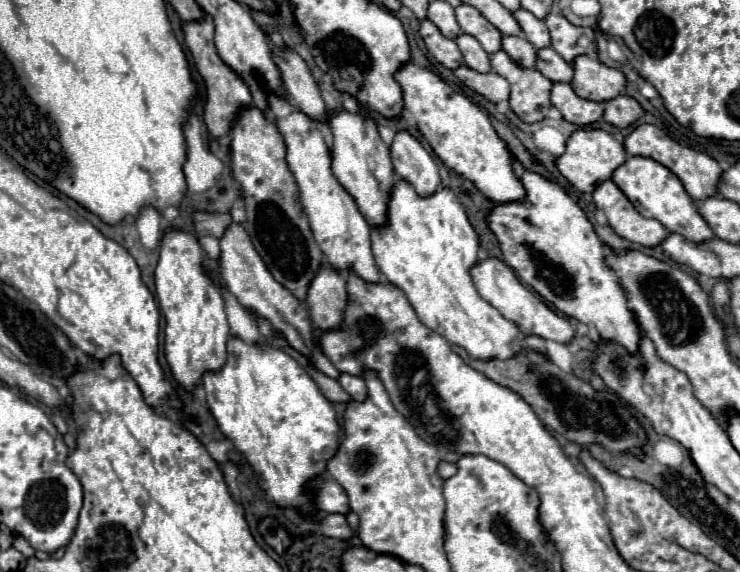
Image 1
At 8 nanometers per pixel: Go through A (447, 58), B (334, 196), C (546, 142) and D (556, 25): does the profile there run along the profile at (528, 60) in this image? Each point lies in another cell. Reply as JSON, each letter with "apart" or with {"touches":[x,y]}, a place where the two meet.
{"A":"apart","B":"apart","C":"apart","D":"apart"}

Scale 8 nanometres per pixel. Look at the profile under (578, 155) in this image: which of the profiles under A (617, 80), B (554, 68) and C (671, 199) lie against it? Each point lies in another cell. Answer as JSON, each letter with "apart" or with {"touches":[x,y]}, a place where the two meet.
{"A":"apart","B":"apart","C":{"touches":[619,166]}}

